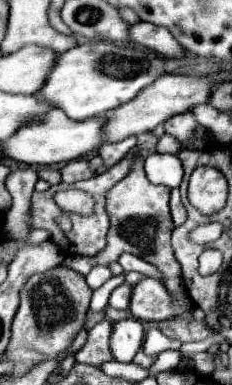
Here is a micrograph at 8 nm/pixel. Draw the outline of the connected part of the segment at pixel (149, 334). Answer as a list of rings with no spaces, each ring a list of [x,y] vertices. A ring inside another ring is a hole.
[[[148,329],[146,331],[146,339],[144,339],[144,345],[142,345],[142,351],[146,355],[158,355],[166,349],[178,349],[180,347],[180,341],[170,341],[168,337],[164,337],[160,331],[154,331],[154,329]]]

